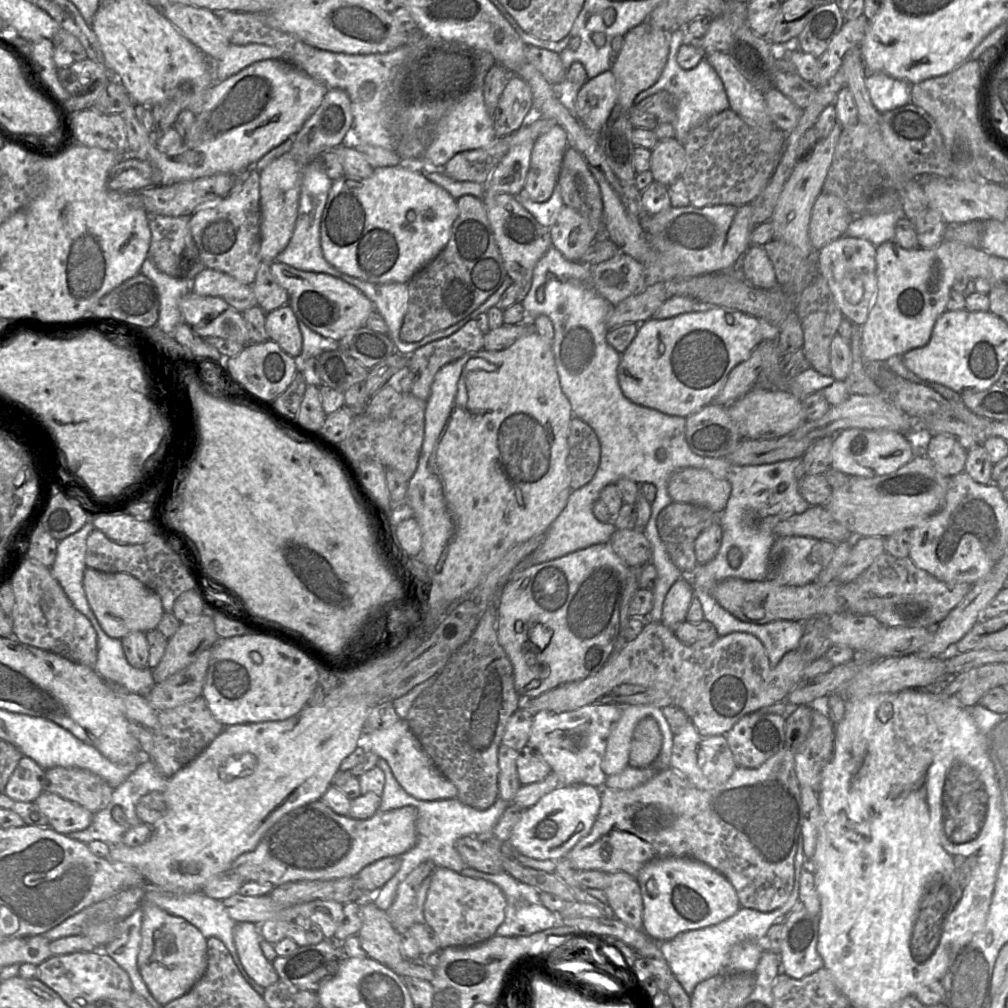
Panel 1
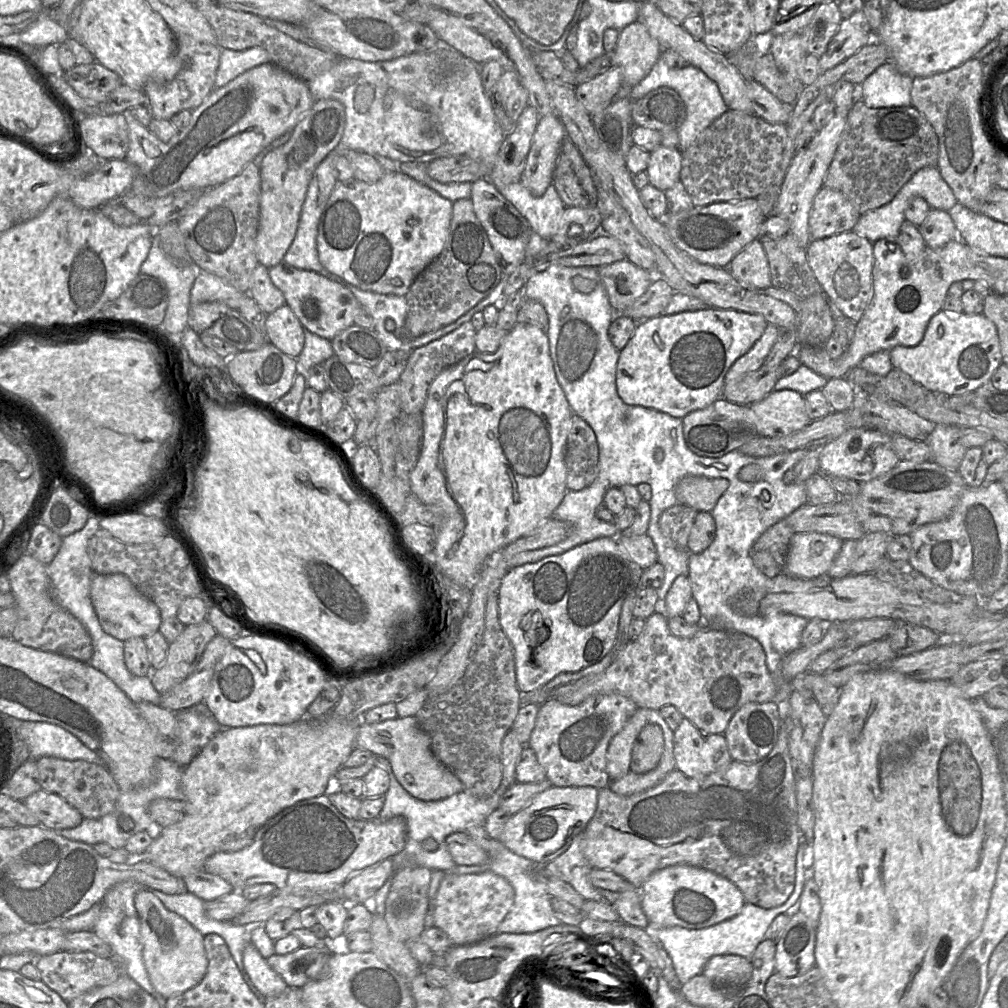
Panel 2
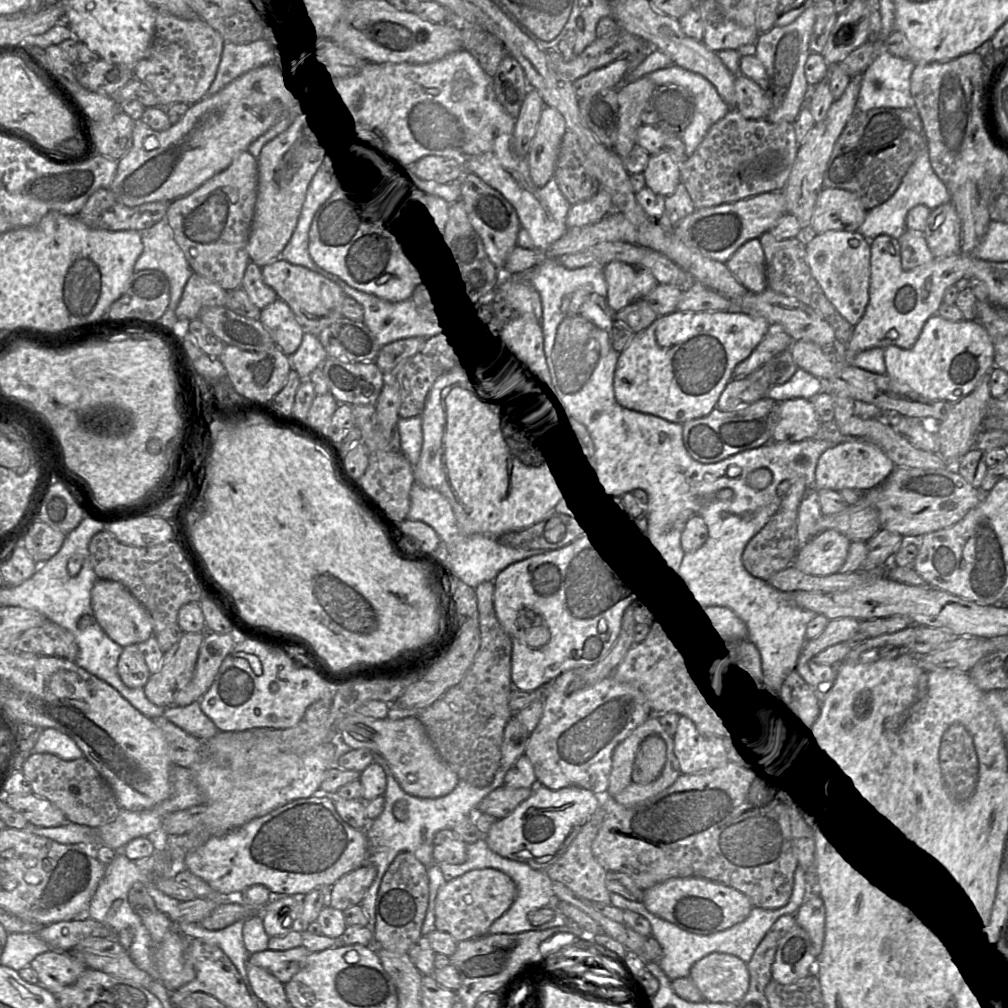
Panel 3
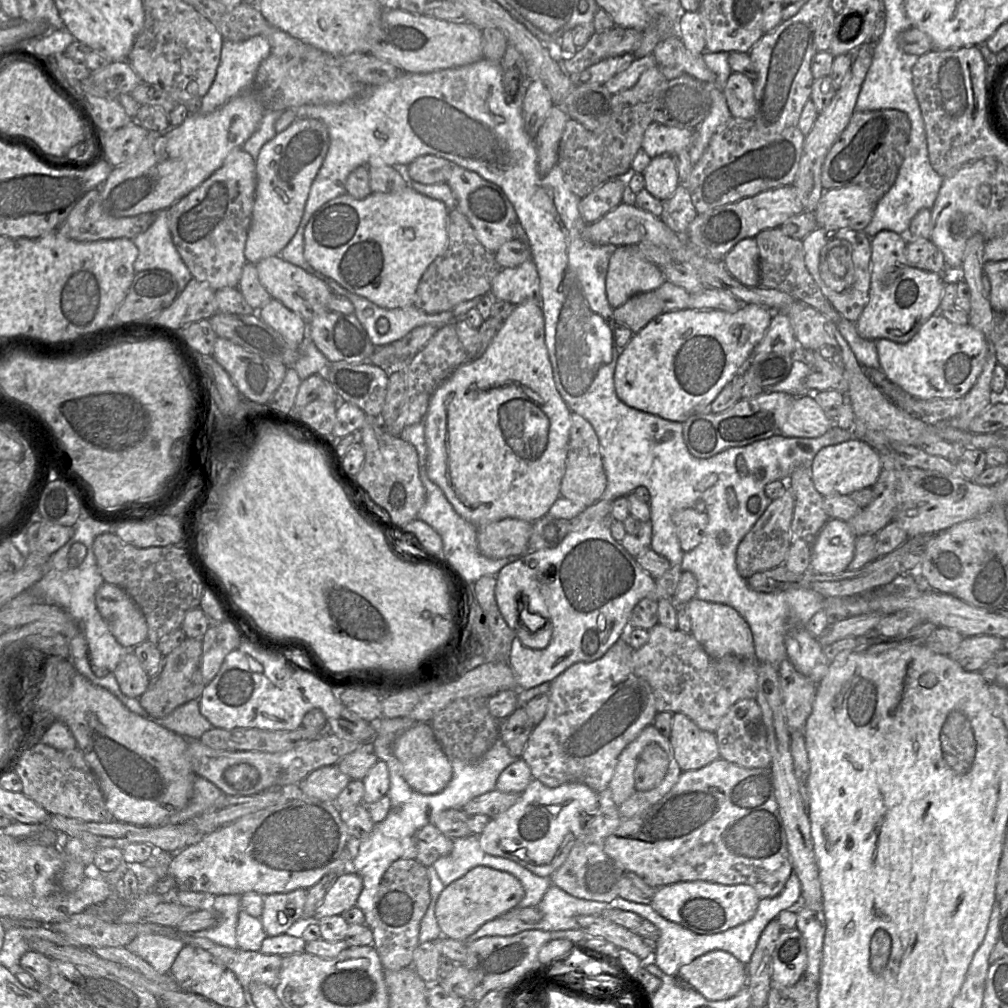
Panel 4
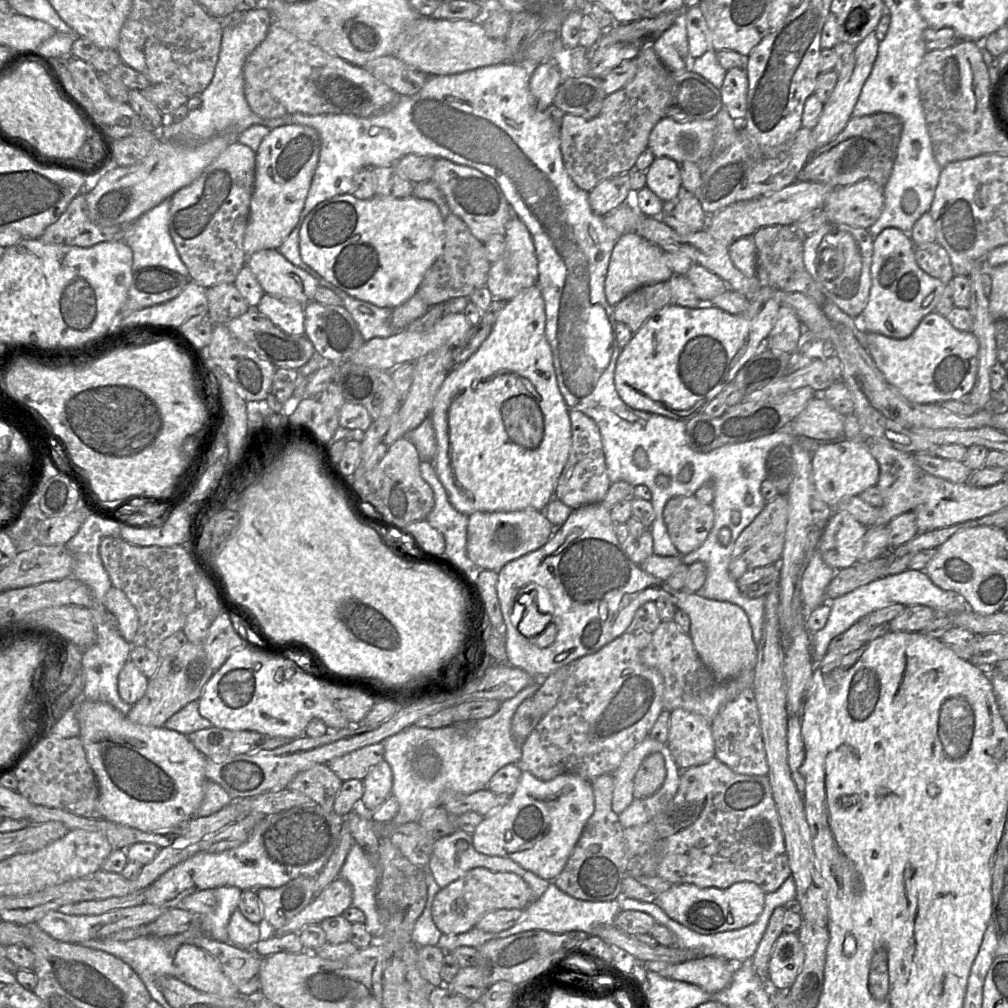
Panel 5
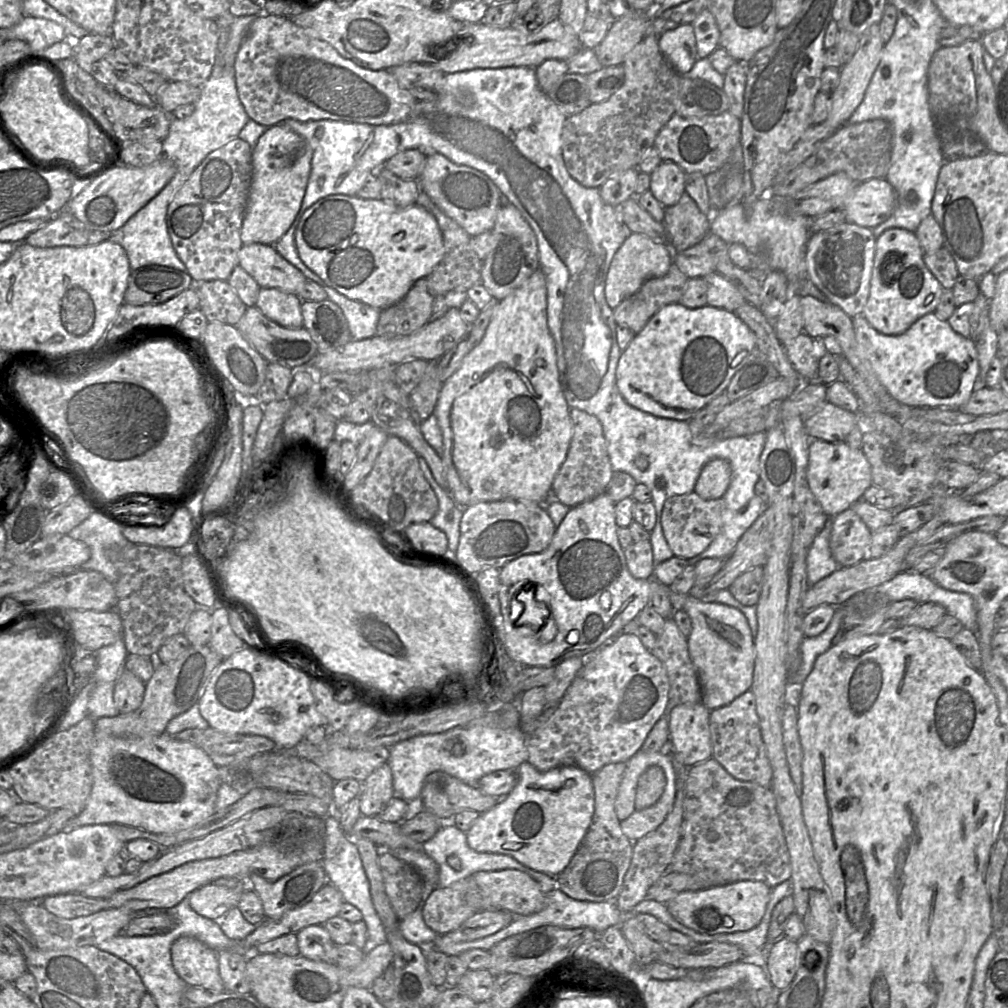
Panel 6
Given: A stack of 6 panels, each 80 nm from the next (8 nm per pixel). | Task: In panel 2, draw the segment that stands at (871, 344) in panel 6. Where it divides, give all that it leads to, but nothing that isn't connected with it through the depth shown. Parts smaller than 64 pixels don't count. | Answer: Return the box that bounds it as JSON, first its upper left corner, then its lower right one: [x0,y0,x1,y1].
[889,310,1002,396]

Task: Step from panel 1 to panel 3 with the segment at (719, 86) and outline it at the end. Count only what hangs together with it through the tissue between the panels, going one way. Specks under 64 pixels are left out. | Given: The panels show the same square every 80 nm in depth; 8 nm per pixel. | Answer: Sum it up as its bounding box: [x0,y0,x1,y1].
[646,63,731,157]

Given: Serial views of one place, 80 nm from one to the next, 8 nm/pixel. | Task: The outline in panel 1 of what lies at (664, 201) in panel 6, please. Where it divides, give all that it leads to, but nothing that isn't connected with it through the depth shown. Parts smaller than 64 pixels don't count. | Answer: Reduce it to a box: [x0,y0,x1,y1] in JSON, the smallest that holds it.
[650,138,685,186]

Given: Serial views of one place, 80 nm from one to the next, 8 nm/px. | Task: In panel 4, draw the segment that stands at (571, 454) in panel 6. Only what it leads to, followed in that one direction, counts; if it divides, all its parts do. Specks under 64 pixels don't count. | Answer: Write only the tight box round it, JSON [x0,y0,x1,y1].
[560,413,607,506]

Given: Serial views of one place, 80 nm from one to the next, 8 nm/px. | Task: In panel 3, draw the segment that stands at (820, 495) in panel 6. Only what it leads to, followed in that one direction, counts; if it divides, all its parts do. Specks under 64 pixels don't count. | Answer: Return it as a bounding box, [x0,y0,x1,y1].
[813,441,894,491]

